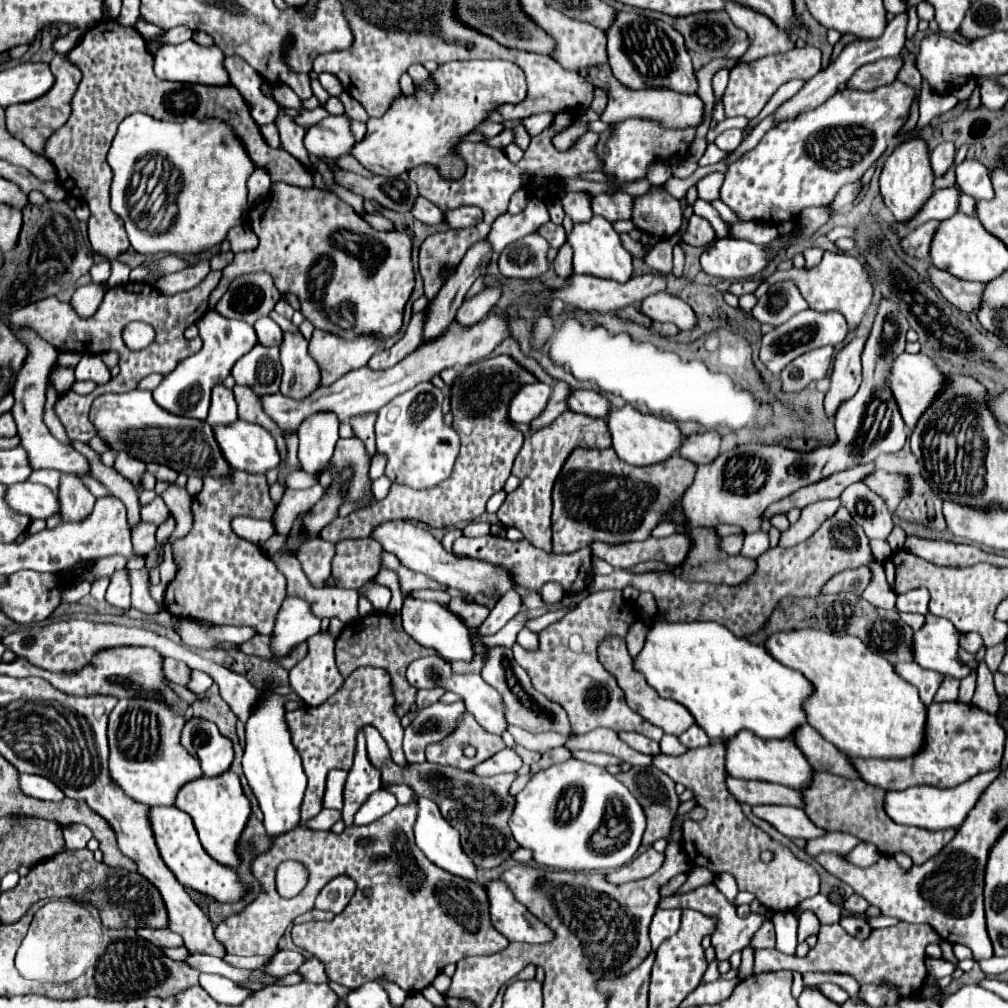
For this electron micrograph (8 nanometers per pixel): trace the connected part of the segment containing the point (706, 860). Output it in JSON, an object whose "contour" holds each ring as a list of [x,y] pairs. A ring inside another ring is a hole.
{"contour":[[[713,741],[707,747],[689,749],[681,757],[657,755],[655,767],[665,771],[673,781],[683,783],[697,797],[697,803],[707,809],[707,817],[699,823],[687,821],[683,825],[683,849],[693,865],[711,869],[715,875],[731,873],[739,885],[739,891],[753,893],[765,907],[773,911],[791,911],[801,899],[819,893],[817,871],[797,859],[787,847],[773,841],[767,833],[757,829],[741,811],[739,801],[727,791],[725,785],[725,747],[721,741]],[[761,851],[771,851],[773,861],[763,863],[759,859]]]}

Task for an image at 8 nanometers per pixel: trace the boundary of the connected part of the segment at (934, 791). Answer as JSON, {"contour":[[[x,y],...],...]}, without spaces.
{"contour":[[[997,767],[993,771],[979,773],[955,789],[953,787],[951,789],[939,789],[933,785],[915,785],[915,787],[907,787],[903,791],[887,791],[885,799],[883,799],[885,813],[899,825],[913,825],[913,827],[931,829],[931,831],[961,827],[961,823],[969,815],[971,807],[975,807],[975,801],[979,799],[981,791],[985,791],[985,787],[999,775],[999,771],[1001,771],[1001,767]]]}

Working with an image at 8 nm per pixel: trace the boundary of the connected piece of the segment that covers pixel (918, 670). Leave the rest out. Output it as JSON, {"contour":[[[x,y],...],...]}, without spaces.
{"contour":[[[913,661],[897,663],[895,673],[919,689],[919,697],[921,697],[921,701],[925,705],[931,705],[931,701],[933,701],[933,697],[937,693],[937,687],[939,687],[939,683],[943,679],[943,675],[939,675],[937,671],[923,669]]]}

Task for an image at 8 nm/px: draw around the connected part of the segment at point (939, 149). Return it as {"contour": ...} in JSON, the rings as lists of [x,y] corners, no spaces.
{"contour":[[[941,143],[931,151],[931,167],[937,177],[945,175],[949,167],[955,161],[955,145],[953,143]]]}

